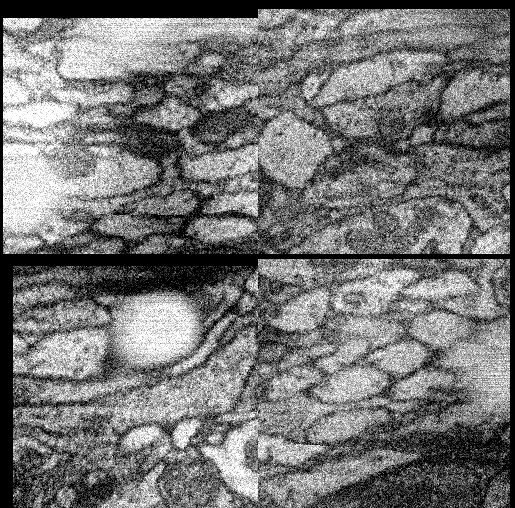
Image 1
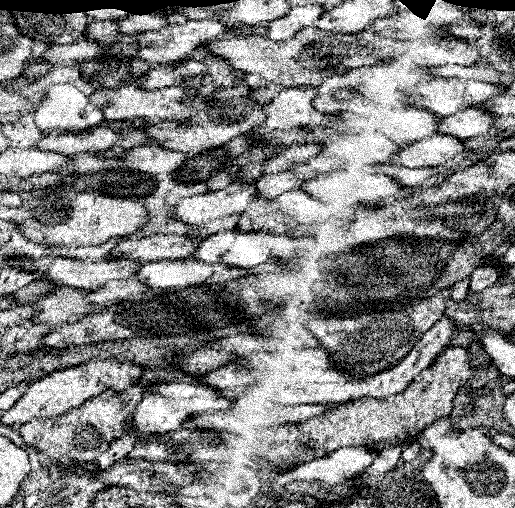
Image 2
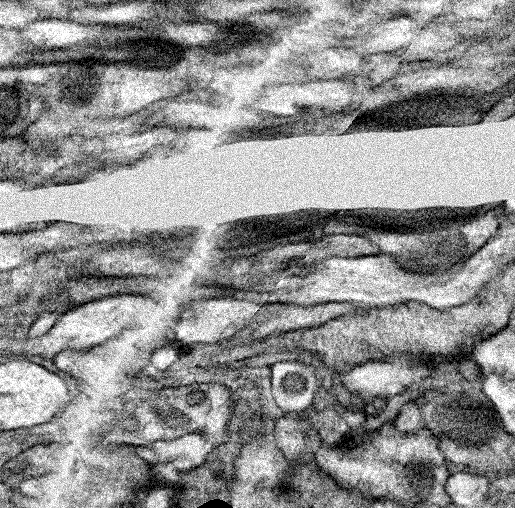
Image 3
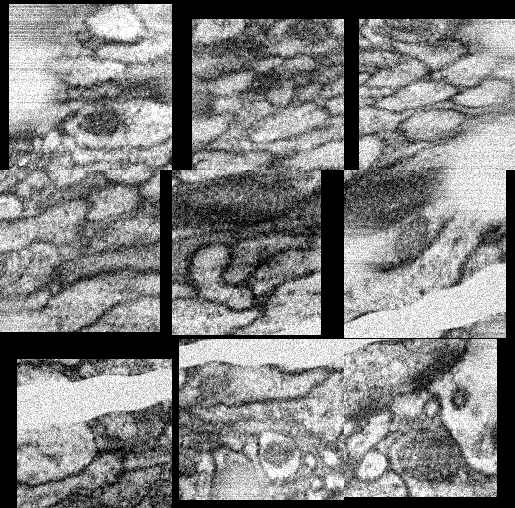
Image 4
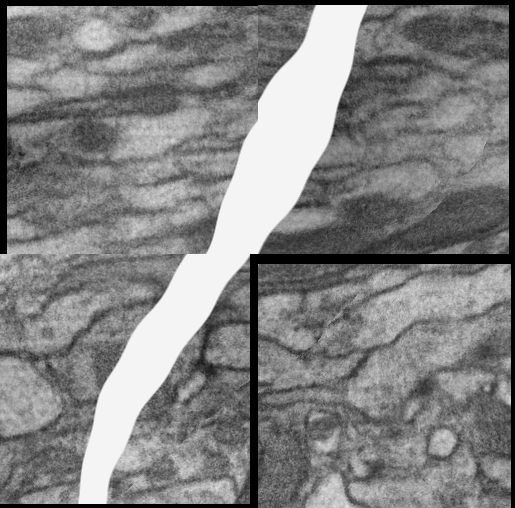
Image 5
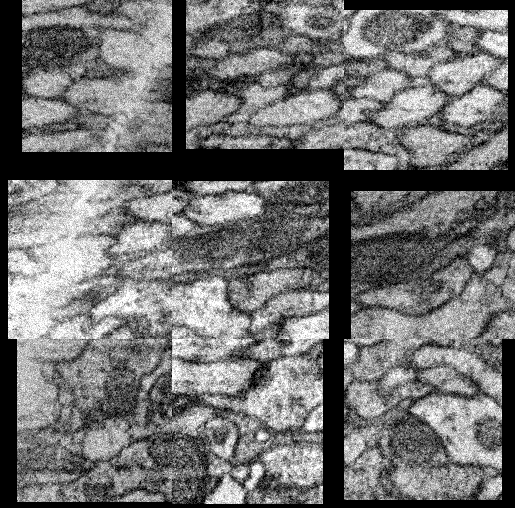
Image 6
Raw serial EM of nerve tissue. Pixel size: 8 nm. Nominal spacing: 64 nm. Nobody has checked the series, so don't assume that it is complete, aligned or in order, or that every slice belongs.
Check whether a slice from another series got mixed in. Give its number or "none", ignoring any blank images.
none

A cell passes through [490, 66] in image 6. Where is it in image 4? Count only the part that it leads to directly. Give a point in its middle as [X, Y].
[467, 74]

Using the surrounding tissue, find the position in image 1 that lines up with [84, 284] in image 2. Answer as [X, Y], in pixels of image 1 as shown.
[143, 234]

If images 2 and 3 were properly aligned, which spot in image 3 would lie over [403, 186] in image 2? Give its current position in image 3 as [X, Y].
[447, 38]

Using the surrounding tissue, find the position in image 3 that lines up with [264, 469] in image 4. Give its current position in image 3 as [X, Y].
[277, 401]

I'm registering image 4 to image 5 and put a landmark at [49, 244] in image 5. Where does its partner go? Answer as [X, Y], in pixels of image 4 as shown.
[47, 222]

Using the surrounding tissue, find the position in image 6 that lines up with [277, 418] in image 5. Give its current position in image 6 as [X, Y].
[172, 423]

